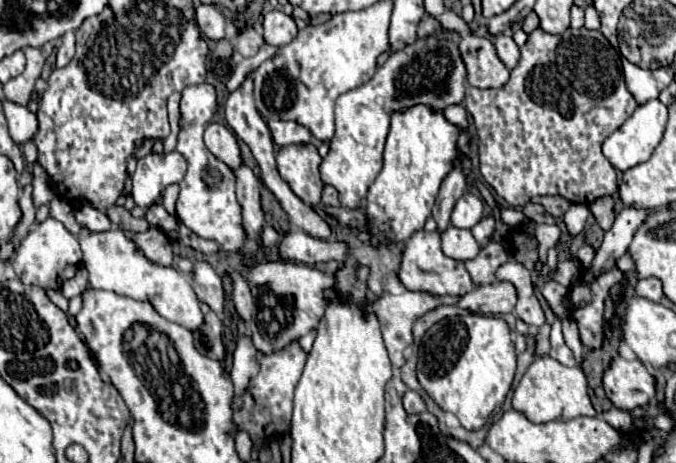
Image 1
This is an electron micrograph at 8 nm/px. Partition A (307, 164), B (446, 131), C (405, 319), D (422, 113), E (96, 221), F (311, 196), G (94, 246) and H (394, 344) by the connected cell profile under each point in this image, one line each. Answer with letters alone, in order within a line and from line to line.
A F
B D
C H
E
G

